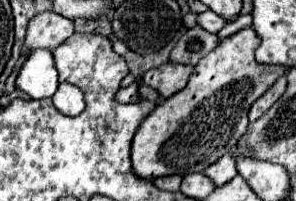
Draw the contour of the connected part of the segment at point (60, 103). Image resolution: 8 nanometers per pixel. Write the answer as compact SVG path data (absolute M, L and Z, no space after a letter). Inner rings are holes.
M60 83L52 101L54 101L56 109L64 115L74 117L84 111L84 95L76 85L70 85L70 83Z

